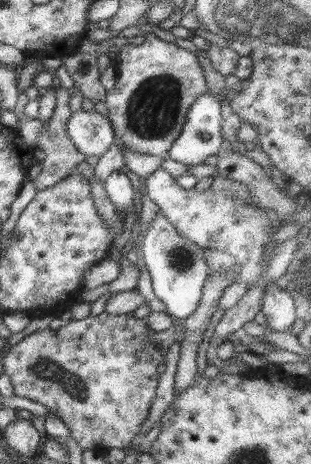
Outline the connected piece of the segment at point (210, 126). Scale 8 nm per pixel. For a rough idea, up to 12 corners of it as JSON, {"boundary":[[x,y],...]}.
{"boundary":[[205,92],[167,151],[186,167],[223,141],[221,99]]}

